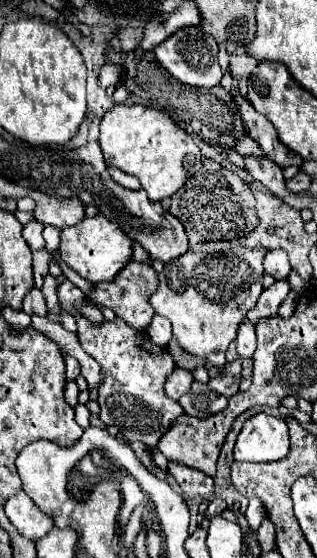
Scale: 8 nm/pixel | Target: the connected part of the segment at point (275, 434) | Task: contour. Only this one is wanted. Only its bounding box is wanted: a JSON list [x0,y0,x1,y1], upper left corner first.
[234,413,290,462]

